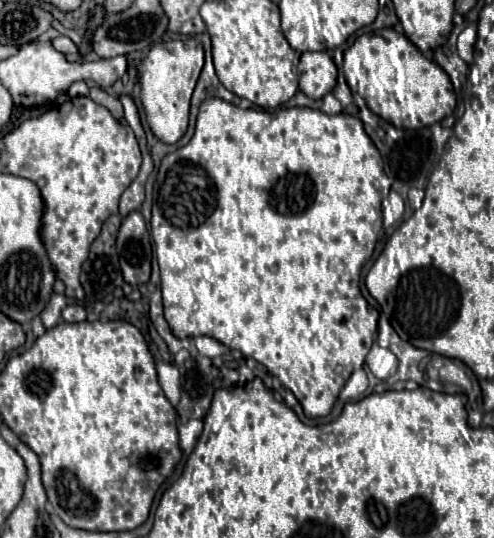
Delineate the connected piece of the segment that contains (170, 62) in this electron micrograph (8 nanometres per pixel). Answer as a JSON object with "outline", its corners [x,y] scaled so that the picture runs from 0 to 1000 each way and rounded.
{"outline":[[[395,72],[334,76],[310,84],[298,106],[277,121],[285,154],[285,191],[298,214],[298,229],[318,258],[330,266],[358,266],[383,225],[383,188],[411,128],[411,87]]]}

